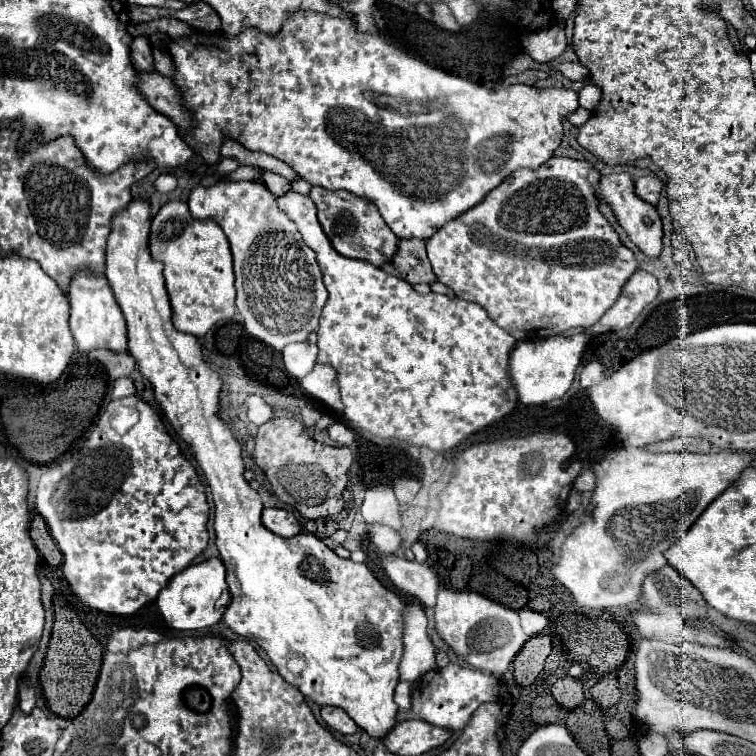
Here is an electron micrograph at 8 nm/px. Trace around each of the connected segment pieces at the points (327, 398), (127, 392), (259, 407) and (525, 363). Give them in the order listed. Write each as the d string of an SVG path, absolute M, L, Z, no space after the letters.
M316 364L310 374L300 378L300 384L310 396L322 400L332 410L336 410L336 412L344 410L342 400L340 400L340 392L338 392L336 370L330 364Z
M118 378L114 382L114 388L112 388L112 398L124 398L124 396L132 396L136 394L136 388L134 388L134 382L130 378Z
M250 396L244 406L248 410L250 422L254 422L256 426L262 426L274 418L274 410L260 396Z
M584 334L550 336L544 340L516 342L516 346L510 350L508 374L510 374L512 386L518 392L518 400L526 406L540 406L556 398L562 398L574 382L584 344L586 344Z

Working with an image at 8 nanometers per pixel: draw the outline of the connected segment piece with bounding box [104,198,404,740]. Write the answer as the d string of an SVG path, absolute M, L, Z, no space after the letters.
M132 198L128 206L124 206L122 210L114 212L112 216L112 230L110 230L110 236L108 236L108 246L106 246L106 278L112 286L112 292L116 296L116 302L118 306L122 308L124 312L124 318L126 318L126 324L128 324L128 352L136 358L138 366L140 366L140 372L142 376L146 376L152 386L154 386L154 396L156 396L156 402L160 404L160 408L164 410L168 422L174 426L176 434L190 444L196 460L198 460L198 466L202 468L208 484L210 484L210 490L212 490L212 498L214 498L214 506L216 506L216 518L214 518L214 530L216 530L216 546L218 546L218 552L220 552L220 558L226 566L226 582L228 582L228 588L230 588L230 604L226 606L226 612L224 612L224 622L240 636L248 638L252 636L254 642L258 642L260 648L264 648L264 652L268 654L268 658L274 662L274 666L278 668L280 676L284 680L288 680L290 684L294 684L308 700L314 700L316 704L320 706L338 706L342 708L356 724L358 728L362 728L368 736L372 738L378 738L382 740L398 722L398 704L394 702L394 688L398 684L398 664L400 664L400 658L402 658L402 610L404 610L404 602L402 598L388 590L386 586L382 586L382 582L368 570L366 564L356 564L352 560L344 560L344 558L338 558L322 540L318 540L316 536L312 534L298 534L294 538L282 538L282 536L274 536L268 528L264 528L262 520L260 520L260 514L262 514L262 500L256 490L250 488L250 484L244 480L244 460L242 460L242 450L240 450L240 444L236 442L232 430L222 422L222 418L218 416L220 412L220 390L222 390L222 380L220 376L204 362L202 358L202 346L198 342L196 336L188 336L180 330L174 328L172 324L172 308L170 308L170 300L168 300L168 292L164 288L164 276L162 276L162 262L156 262L152 260L150 256L150 248L148 248L148 236L150 236L150 202L146 198Z

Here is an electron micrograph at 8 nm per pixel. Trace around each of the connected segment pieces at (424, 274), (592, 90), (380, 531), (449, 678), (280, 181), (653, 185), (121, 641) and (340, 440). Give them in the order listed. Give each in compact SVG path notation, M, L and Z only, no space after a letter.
M420 238L400 240L392 264L398 268L400 276L412 286L436 282L436 274L432 272L430 260L426 256L426 242Z
M586 85L578 92L579 105L593 112L597 108L601 96L602 91L596 85Z
M372 522L372 524L368 526L368 534L370 534L370 540L372 540L372 544L376 546L376 552L378 552L380 556L396 554L396 552L402 548L402 544L404 544L402 536L400 536L396 530L392 530L390 526L378 524L378 522Z
M448 662L448 666L434 668L414 682L412 710L418 714L418 718L422 718L434 726L462 730L470 722L474 710L480 704L494 700L496 692L498 692L498 682L492 674Z
M264 170L264 184L266 184L266 186L270 188L270 192L276 194L276 196L282 196L282 194L286 194L286 192L292 188L286 178L276 176L276 174L268 172L268 170Z
M650 174L650 176L640 176L634 180L634 194L648 202L648 204L656 204L658 202L658 196L660 196L660 190L662 190L664 182L656 176L656 174Z
M121 628L118 629L110 636L108 642L108 650L110 652L130 652L142 644L156 644L160 640L164 640L164 634L158 632L150 632L149 629L133 629Z
M342 422L330 424L330 426L326 428L326 432L328 432L330 440L332 440L336 446L348 446L348 444L354 442L354 432L352 432L346 424L342 424Z

